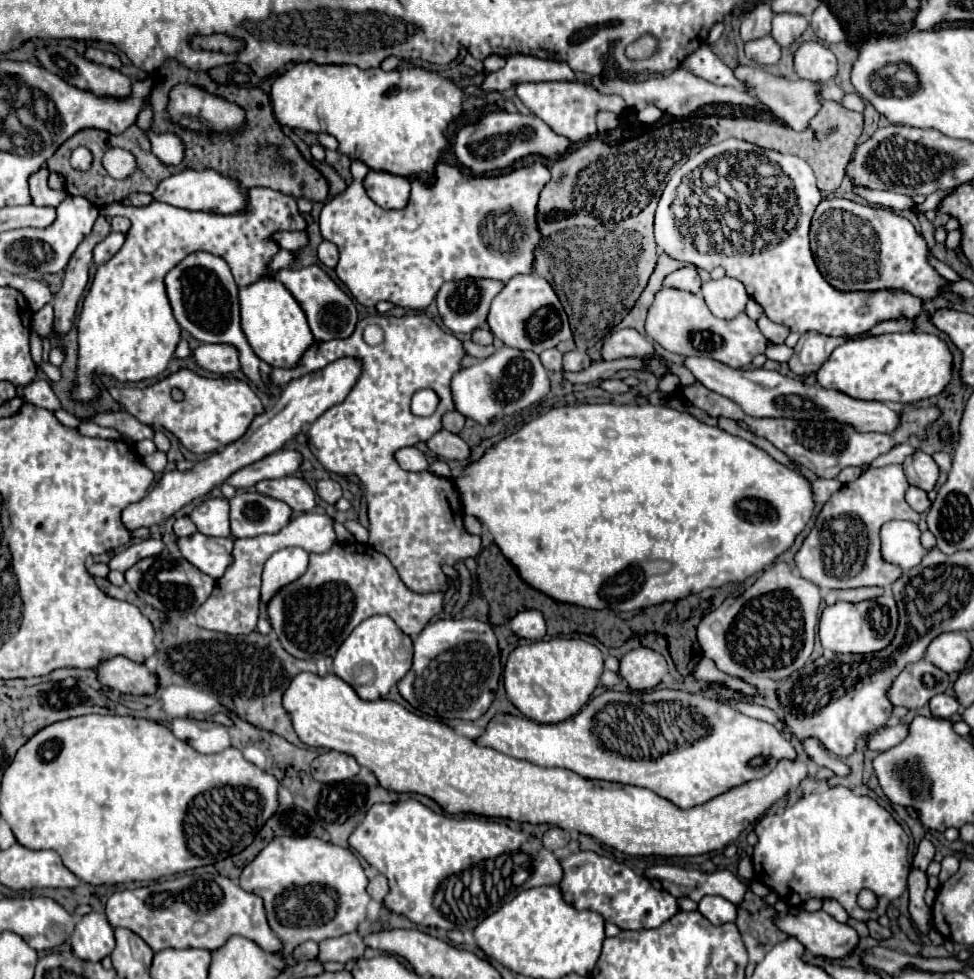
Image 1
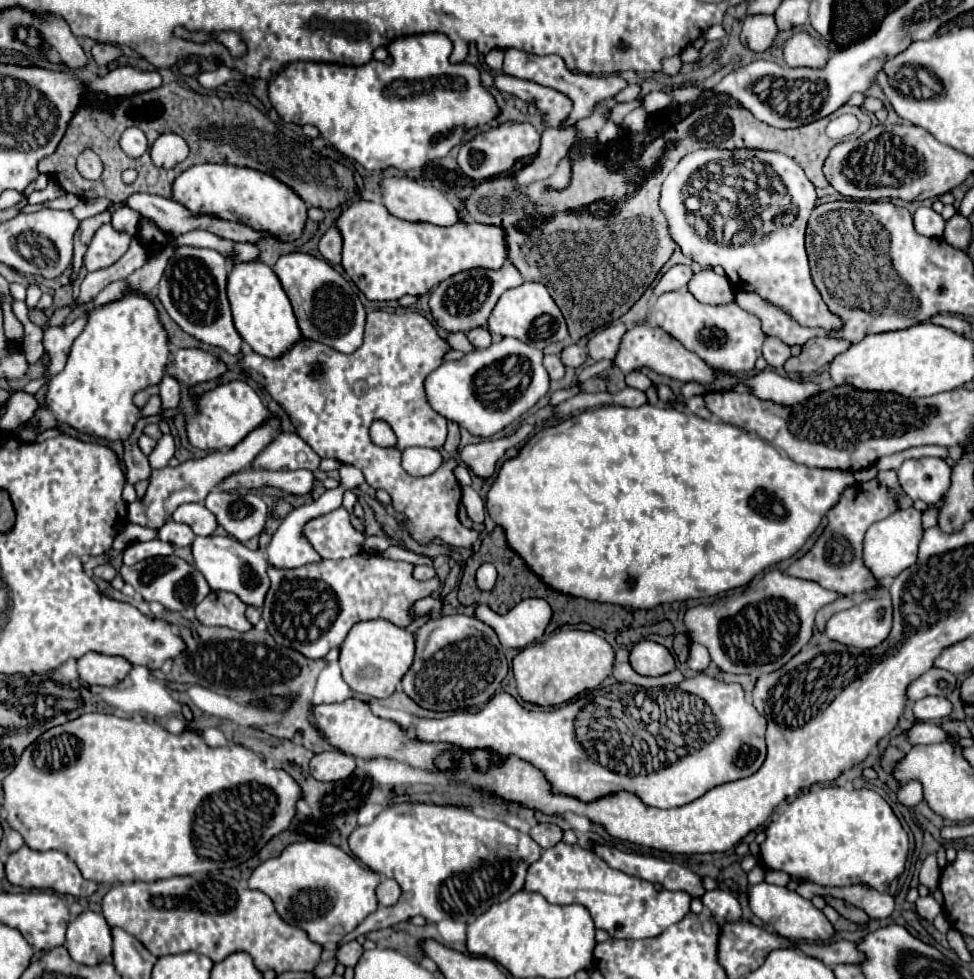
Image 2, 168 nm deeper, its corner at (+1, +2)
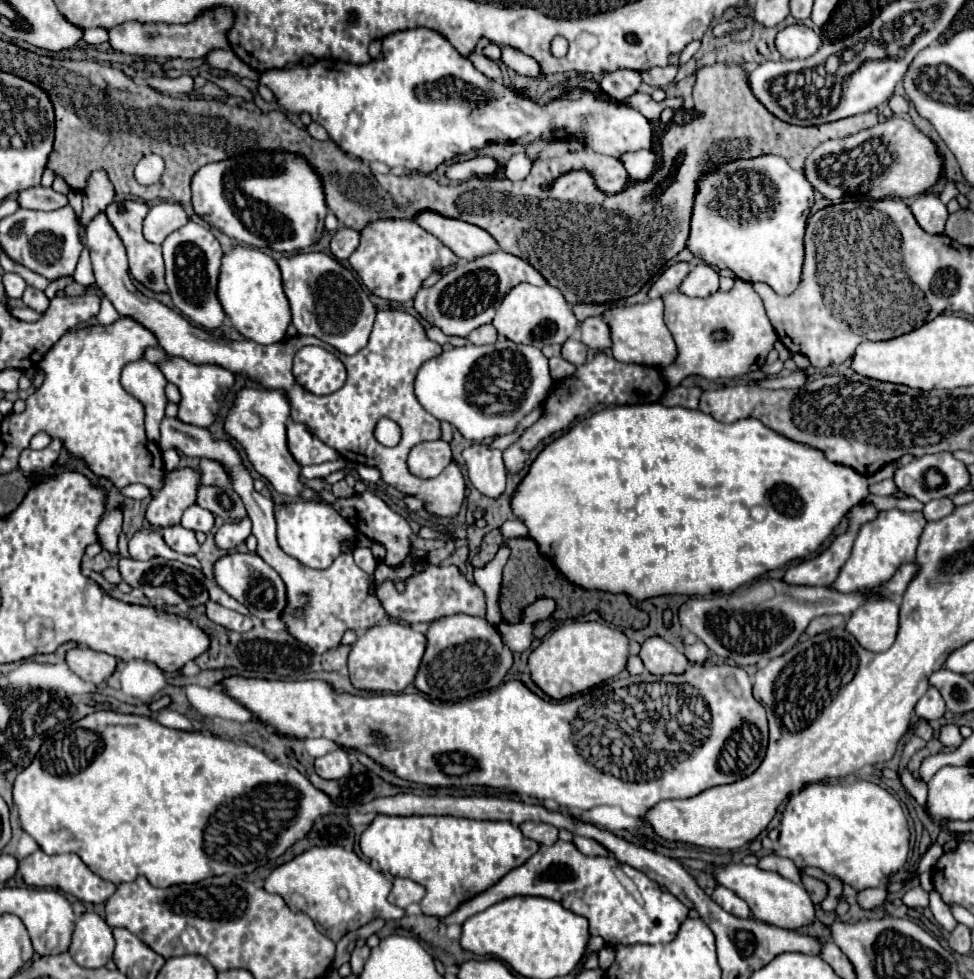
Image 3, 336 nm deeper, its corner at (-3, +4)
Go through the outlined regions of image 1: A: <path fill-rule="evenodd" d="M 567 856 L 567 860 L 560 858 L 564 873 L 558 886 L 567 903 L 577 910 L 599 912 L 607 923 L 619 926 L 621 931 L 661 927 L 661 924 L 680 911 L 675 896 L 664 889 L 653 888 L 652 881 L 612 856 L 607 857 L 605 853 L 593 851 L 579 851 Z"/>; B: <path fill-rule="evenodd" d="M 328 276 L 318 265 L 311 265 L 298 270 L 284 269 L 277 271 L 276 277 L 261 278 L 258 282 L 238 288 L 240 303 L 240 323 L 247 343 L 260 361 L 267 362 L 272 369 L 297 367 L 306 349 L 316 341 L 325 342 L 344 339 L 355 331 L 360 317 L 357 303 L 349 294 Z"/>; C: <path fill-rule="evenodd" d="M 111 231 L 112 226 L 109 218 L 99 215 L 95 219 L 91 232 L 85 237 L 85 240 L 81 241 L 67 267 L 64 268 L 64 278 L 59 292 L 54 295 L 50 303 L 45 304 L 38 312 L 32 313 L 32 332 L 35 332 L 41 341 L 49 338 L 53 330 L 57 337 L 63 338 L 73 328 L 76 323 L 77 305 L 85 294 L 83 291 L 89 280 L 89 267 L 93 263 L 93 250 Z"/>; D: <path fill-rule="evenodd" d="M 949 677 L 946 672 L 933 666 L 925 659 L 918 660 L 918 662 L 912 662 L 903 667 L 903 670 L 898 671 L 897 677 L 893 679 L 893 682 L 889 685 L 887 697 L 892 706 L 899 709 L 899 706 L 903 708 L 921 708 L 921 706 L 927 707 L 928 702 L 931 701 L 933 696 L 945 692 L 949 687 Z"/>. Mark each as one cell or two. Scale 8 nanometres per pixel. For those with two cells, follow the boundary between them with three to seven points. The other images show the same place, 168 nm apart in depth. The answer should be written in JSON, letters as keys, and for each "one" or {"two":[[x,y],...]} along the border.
{"A":"one","B":{"two":[[275,279],[292,295],[304,313],[315,341]]},"C":{"two":[[51,302],[53,316],[53,329]]},"D":"one"}

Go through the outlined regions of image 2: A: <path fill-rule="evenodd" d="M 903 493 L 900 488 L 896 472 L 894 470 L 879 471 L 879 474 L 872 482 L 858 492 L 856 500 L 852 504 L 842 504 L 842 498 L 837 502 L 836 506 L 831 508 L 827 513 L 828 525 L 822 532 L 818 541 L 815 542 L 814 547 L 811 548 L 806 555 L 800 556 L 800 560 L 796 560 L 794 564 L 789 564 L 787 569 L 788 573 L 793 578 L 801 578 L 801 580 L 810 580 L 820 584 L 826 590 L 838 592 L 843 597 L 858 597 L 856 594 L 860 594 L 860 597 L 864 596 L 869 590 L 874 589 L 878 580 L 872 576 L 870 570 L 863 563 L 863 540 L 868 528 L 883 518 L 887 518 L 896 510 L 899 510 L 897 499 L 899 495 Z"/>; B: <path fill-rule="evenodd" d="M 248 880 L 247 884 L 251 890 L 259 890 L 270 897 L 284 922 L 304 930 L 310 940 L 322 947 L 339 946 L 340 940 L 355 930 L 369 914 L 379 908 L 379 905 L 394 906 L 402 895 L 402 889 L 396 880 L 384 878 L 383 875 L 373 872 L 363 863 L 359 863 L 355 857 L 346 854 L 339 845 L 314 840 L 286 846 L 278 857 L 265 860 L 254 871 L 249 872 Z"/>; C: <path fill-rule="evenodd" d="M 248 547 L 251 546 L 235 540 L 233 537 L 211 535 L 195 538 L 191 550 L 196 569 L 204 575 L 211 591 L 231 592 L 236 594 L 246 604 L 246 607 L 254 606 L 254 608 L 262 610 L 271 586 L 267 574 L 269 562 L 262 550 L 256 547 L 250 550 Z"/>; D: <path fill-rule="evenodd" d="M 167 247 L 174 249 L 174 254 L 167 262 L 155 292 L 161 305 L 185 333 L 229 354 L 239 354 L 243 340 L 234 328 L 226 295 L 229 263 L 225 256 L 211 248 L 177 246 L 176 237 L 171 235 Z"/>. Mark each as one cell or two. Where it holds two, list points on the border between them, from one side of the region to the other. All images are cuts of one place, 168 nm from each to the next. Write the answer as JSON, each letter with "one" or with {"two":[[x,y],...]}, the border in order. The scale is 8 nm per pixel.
{"A":"one","B":{"two":[[384,878],[375,889],[379,904]]},"C":"one","D":"one"}

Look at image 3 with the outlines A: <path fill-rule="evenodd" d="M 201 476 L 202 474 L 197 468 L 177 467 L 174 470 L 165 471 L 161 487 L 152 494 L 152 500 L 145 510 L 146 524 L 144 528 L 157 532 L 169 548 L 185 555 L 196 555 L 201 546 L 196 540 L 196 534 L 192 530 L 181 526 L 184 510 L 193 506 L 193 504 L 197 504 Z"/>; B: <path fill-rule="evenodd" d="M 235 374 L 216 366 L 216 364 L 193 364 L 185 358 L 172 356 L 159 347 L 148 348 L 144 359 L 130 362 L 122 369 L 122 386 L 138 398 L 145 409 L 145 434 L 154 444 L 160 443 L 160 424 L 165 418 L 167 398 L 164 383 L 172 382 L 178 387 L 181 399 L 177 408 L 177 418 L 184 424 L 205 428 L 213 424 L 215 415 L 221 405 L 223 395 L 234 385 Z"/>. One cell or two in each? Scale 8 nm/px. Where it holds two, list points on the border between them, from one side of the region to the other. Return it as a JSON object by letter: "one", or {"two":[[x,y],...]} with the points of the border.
{"A":{"two":[[146,523],[149,522],[160,526],[180,523]]},"B":{"two":[[144,359],[154,363],[159,368],[164,382]]}}

